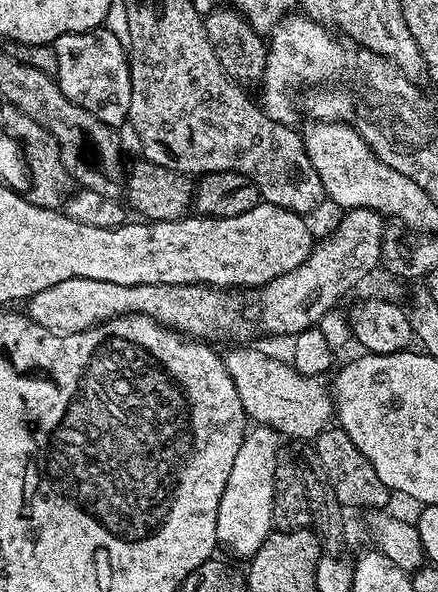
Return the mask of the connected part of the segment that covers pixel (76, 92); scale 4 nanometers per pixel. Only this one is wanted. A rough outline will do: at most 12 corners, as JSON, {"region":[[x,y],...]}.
{"region":[[105,27],[52,44],[66,98],[125,126],[127,46]]}

